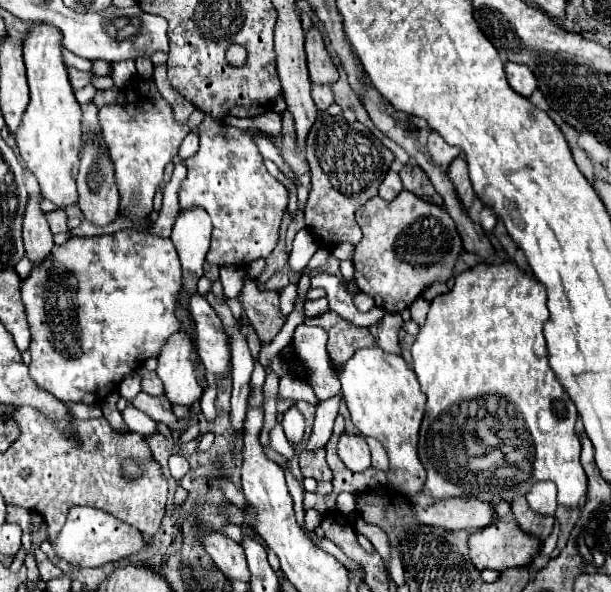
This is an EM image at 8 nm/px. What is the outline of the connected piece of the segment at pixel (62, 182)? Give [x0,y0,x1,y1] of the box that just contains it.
[17,24,81,208]

